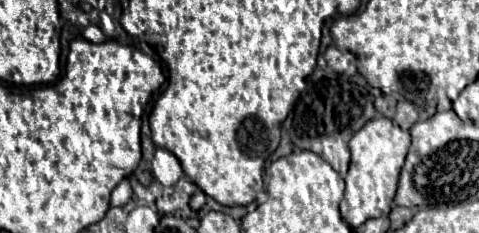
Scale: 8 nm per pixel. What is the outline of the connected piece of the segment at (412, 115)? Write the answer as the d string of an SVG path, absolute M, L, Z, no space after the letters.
M398 102L398 110L394 116L394 122L402 128L402 130L410 130L412 124L418 120L418 112L416 106L412 102Z

